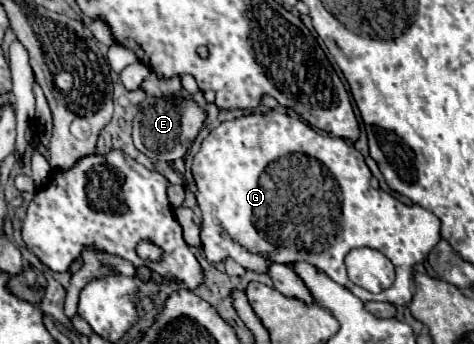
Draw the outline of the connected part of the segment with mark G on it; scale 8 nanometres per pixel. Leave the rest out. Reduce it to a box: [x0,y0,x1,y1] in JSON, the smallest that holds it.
[192,111,440,307]

